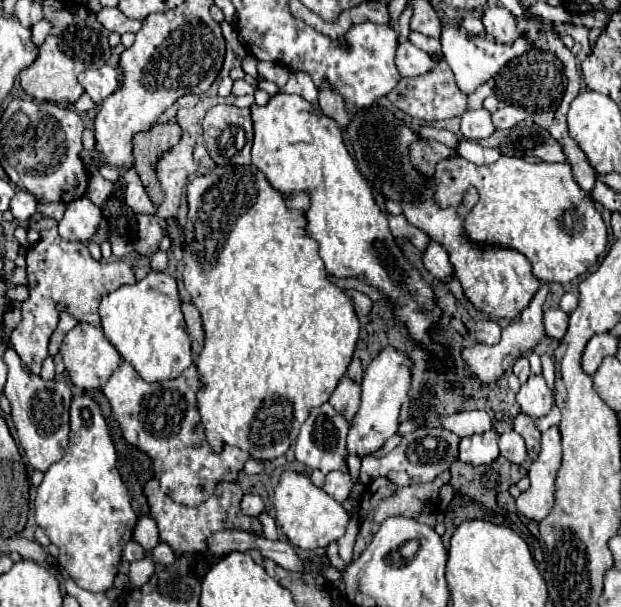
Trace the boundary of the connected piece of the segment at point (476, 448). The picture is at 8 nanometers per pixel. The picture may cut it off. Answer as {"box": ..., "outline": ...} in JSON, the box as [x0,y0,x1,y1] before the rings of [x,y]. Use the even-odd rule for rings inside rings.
{"box":[460,429,500,465],"outline":[[[494,429],[460,439],[460,461],[470,465],[490,465],[500,455],[498,439],[500,435]]]}

